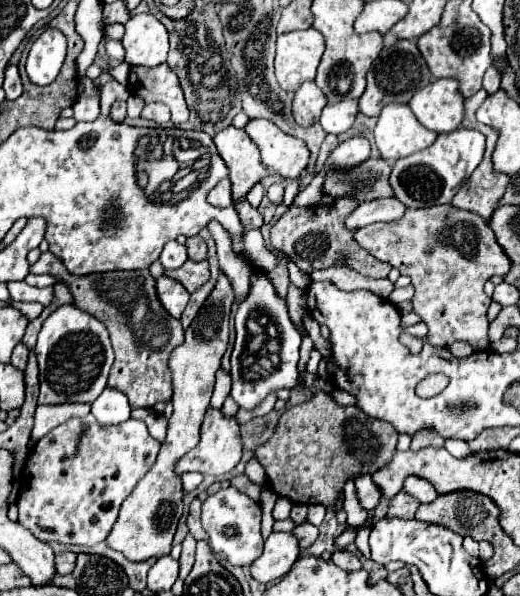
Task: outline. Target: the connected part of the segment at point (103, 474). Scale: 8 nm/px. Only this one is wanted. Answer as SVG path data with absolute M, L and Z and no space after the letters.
M92 414L84 418L70 418L68 422L50 430L30 450L22 470L22 490L18 496L18 522L28 528L42 542L94 546L106 540L110 528L118 518L122 502L128 498L138 480L152 468L160 450L160 442L148 434L140 420L126 420L116 426L100 426Z

